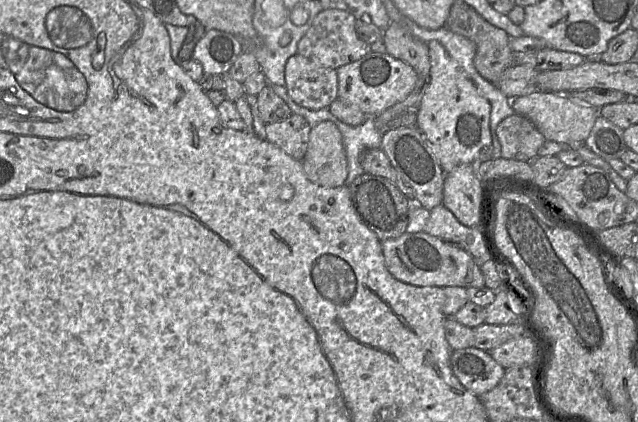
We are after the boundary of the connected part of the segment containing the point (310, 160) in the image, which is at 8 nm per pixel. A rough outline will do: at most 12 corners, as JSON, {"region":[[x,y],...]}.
{"region":[[332,121],[311,128],[302,166],[317,185],[345,184],[343,137]]}

